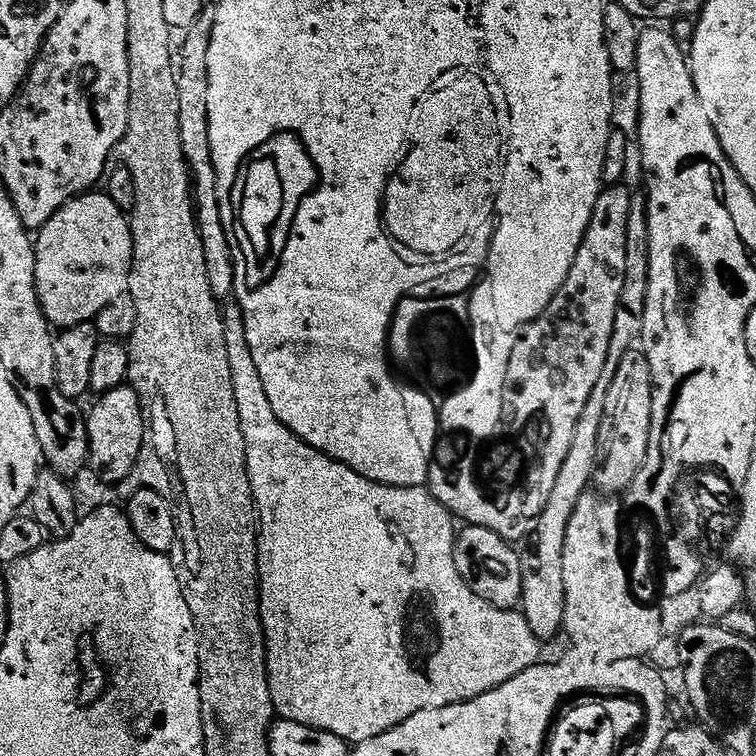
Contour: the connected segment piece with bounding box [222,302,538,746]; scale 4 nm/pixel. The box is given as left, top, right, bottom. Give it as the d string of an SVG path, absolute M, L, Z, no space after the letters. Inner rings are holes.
M235 302L225 303L222 311L226 350L230 350L230 378L234 378L234 398L238 401L238 418L242 418L242 434L246 438L246 466L258 517L256 541L260 571L260 617L268 655L270 698L276 707L277 717L338 734L338 738L347 740L349 745L357 746L368 739L386 734L419 711L465 704L525 672L532 663L532 658L538 658L538 638L534 630L530 630L530 622L526 622L523 611L496 608L490 602L478 598L468 581L462 578L462 574L458 574L458 566L454 566L458 528L452 513L437 502L431 491L424 488L391 488L370 478L362 478L362 474L350 470L350 466L331 460L326 454L314 450L297 438L280 421L278 414L274 414L274 406L270 406L270 398L266 398L266 386L262 386L254 354L250 354L250 346L246 342L244 311Z

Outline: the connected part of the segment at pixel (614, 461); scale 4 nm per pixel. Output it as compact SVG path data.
M643 351L627 352L619 363L614 382L606 396L606 410L600 427L601 458L593 476L595 489L606 496L618 496L631 488L638 470L648 456L652 436L653 376Z

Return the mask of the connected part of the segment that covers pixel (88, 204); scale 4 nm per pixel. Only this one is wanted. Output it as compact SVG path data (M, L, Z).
M92 190L87 194L81 194L75 200L68 201L63 208L52 215L49 224L45 224L39 229L36 245L36 293L40 299L40 308L44 312L44 317L53 329L63 330L73 328L79 324L86 324L95 321L99 312L106 309L110 303L114 302L120 295L128 292L128 275L132 273L132 225L129 217L122 211L118 210L118 206L114 206L114 202L103 191Z

